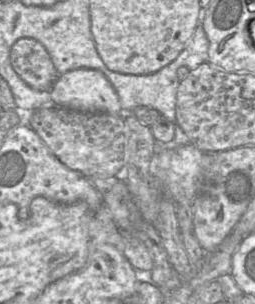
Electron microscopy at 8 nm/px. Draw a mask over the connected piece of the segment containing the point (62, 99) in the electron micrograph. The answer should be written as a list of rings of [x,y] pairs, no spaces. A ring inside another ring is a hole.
[[[81,68],[60,74],[49,91],[51,105],[121,115],[120,99],[105,75]]]

